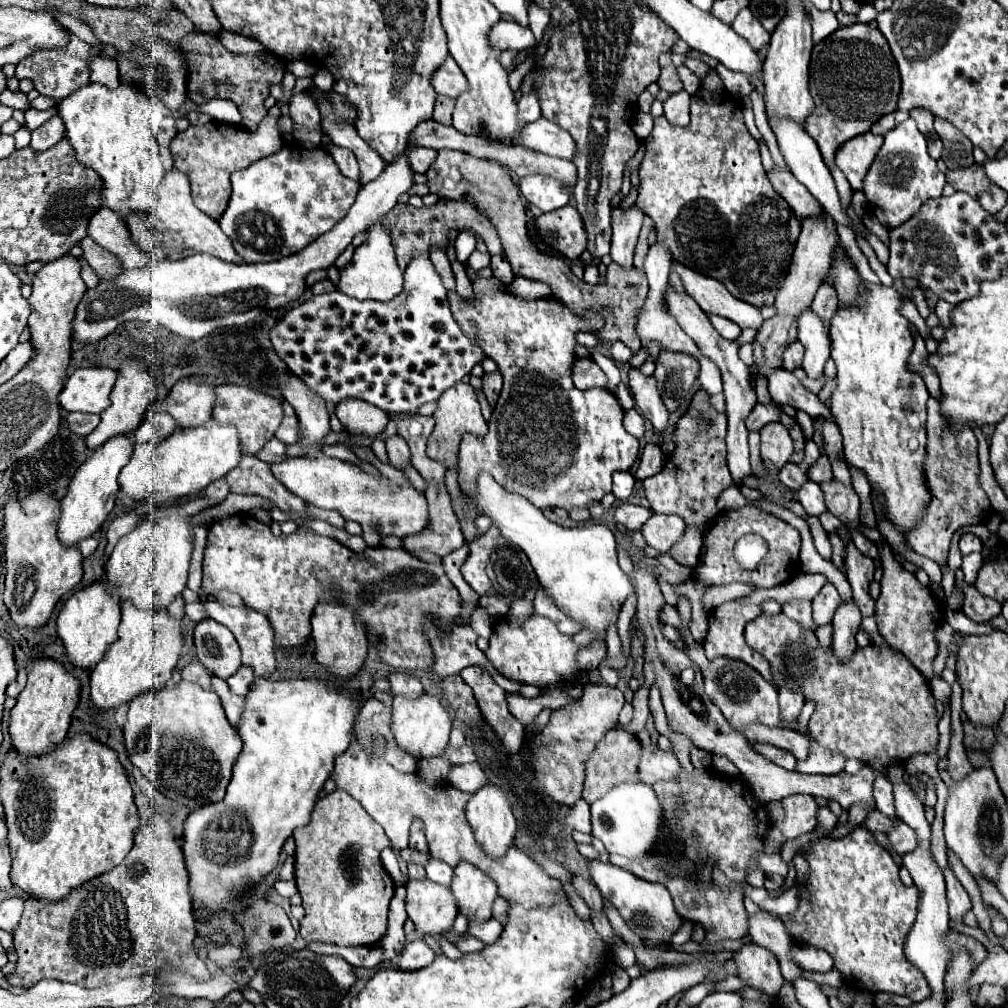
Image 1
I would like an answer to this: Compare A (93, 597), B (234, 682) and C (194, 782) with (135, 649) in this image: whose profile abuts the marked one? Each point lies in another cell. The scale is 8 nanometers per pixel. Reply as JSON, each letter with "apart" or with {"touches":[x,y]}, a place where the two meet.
{"A":{"touches":[114,641]},"B":"apart","C":{"touches":[145,692]}}

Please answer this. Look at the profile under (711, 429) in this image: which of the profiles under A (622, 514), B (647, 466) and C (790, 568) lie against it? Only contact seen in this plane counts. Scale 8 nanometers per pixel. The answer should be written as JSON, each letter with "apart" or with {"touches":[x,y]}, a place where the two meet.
{"A":{"touches":[651,508]},"B":{"touches":[658,471]},"C":{"touches":[712,524]}}

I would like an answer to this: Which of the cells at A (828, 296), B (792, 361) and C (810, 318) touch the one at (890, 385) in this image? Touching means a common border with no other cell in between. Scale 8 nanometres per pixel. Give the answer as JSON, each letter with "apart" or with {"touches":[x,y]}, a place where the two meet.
{"A":{"touches":[833,317]},"B":"apart","C":{"touches":[830,343]}}

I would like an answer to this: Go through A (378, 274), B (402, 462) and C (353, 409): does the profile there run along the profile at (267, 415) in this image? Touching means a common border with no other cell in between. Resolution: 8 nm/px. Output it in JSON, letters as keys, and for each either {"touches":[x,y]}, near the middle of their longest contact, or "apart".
{"A":"apart","B":"apart","C":"apart"}

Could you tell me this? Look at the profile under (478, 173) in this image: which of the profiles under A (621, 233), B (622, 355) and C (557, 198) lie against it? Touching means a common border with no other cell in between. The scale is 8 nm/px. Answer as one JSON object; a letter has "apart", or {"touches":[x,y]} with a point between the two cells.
{"A":{"touches":[621,264]},"B":{"touches":[625,345]},"C":{"touches":[520,191]}}

